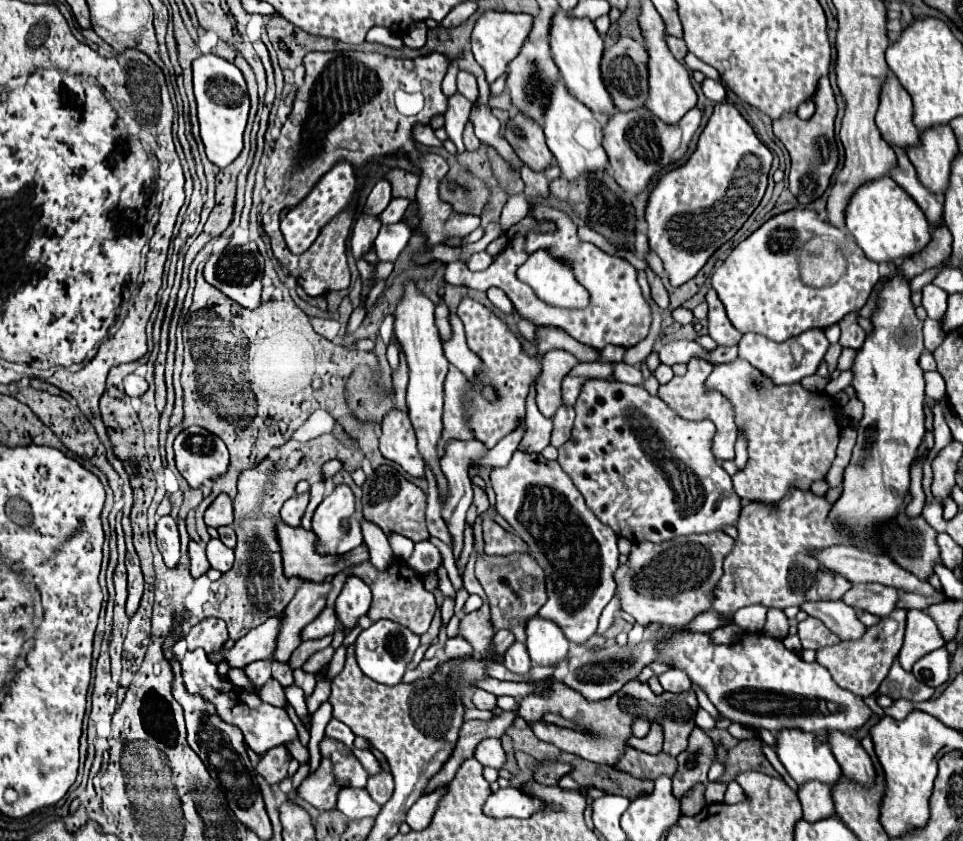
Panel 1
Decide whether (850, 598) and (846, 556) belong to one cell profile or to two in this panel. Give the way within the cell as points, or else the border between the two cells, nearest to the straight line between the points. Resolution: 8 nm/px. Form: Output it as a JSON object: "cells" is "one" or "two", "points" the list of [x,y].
{"cells":"two","points":[[853,585],[881,583],[882,585],[895,587],[897,590],[899,590]]}

